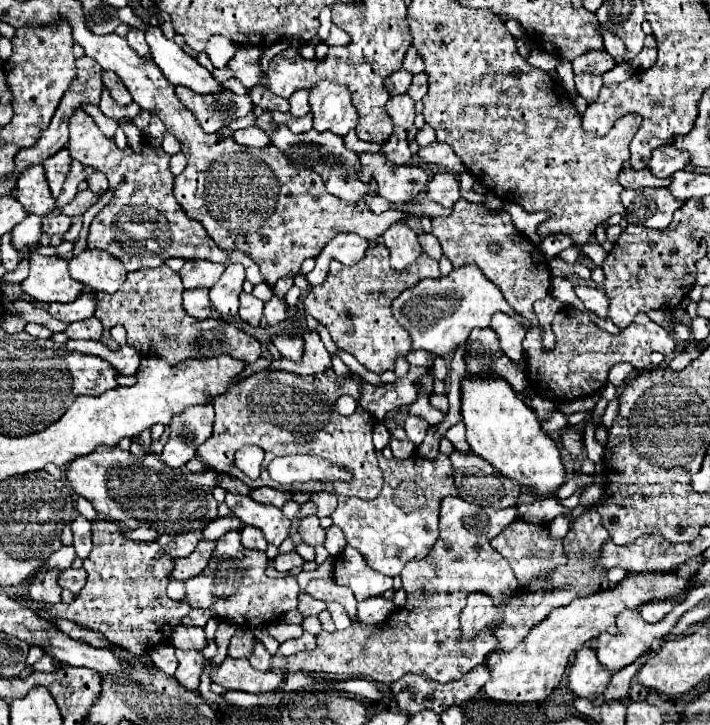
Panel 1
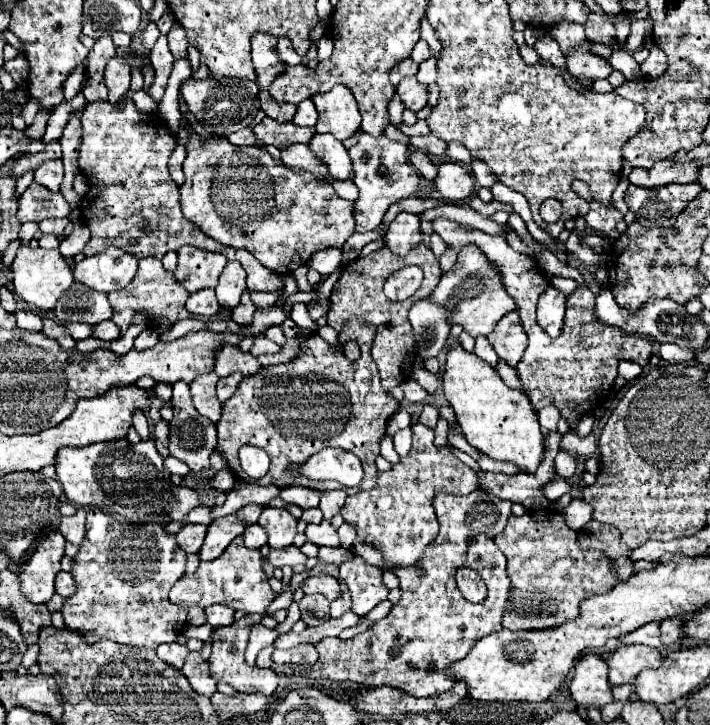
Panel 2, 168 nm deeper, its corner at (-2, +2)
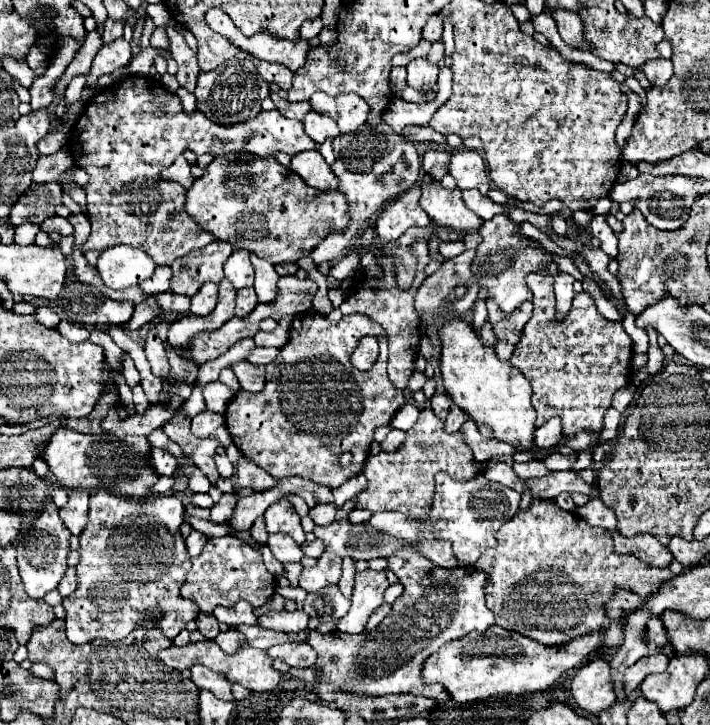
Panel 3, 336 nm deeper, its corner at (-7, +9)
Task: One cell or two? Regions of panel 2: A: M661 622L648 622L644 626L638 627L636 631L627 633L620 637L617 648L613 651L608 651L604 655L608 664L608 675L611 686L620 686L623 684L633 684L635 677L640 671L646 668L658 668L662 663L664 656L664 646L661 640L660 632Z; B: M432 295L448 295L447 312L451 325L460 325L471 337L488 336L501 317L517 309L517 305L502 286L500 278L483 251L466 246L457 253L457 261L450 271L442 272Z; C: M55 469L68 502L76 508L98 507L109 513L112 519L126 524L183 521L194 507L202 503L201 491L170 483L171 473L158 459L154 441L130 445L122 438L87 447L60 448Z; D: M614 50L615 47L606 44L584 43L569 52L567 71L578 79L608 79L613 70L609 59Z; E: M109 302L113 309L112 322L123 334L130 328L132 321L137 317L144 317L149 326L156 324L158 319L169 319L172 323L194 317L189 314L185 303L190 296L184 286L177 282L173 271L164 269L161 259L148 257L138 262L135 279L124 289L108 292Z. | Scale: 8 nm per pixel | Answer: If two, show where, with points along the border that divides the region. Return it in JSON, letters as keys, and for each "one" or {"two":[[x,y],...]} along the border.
{"A":{"two":[[617,647],[622,644],[644,643],[662,651]]},"B":"one","C":"one","D":{"two":[[589,42],[588,48],[608,61]]},"E":"one"}

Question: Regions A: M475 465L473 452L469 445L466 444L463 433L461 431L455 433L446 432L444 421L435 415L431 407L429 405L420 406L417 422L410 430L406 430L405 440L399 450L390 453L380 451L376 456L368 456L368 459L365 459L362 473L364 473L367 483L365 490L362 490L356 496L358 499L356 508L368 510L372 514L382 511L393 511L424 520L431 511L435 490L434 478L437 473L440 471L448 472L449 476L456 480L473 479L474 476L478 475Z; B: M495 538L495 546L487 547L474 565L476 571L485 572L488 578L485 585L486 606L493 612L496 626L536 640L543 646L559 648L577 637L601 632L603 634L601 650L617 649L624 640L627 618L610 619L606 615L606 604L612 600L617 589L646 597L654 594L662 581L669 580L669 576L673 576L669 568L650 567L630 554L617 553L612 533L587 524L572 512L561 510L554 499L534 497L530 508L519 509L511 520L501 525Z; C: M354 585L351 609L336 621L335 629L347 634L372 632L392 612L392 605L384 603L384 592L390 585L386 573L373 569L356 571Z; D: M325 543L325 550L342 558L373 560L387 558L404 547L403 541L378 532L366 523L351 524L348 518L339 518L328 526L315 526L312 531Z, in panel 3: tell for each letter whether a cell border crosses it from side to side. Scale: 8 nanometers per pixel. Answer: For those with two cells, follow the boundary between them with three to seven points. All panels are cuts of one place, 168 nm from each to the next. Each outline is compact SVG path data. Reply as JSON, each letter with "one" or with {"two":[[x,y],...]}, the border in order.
{"A":"one","B":"one","C":{"two":[[384,603],[368,618],[366,630]]},"D":"one"}

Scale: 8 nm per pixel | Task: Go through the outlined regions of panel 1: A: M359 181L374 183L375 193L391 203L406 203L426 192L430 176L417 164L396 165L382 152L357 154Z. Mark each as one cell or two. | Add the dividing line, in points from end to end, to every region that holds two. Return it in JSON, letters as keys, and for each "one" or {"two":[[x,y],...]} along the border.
{"A":"one"}

